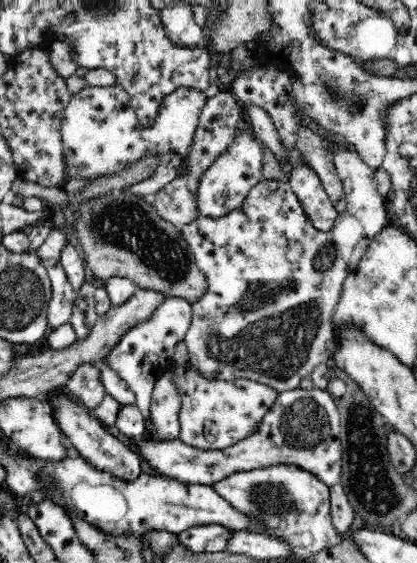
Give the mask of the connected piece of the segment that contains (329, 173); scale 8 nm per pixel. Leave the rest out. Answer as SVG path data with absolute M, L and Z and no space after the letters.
M301 126L297 132L295 147L303 154L307 166L318 174L333 206L343 212L346 209L346 194L322 137Z

